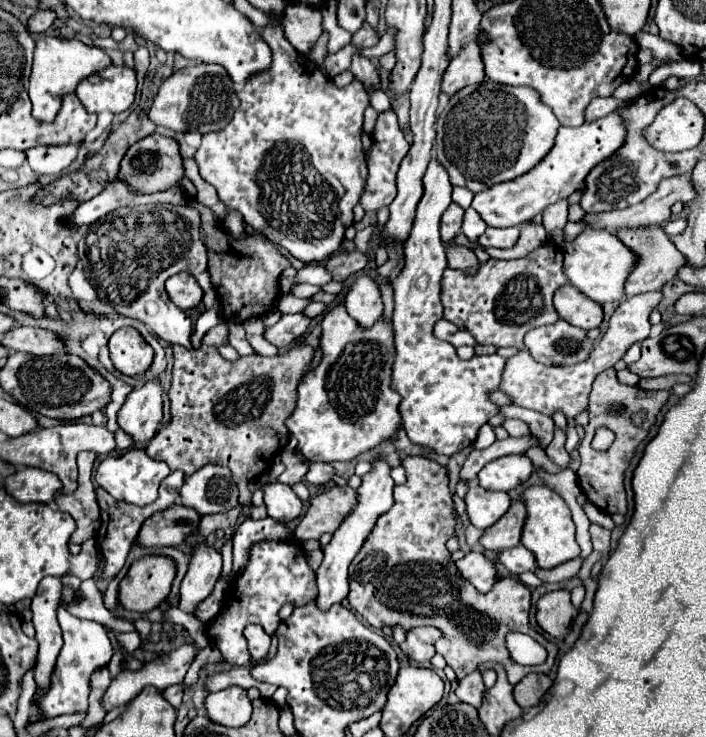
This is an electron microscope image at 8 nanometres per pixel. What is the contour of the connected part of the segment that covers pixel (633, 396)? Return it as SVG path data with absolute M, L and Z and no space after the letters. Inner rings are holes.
M609 368L597 376L593 382L593 390L589 394L589 424L585 426L585 438L579 444L581 454L581 468L577 470L579 486L583 494L587 494L589 502L595 504L599 510L607 514L627 514L627 498L623 488L623 476L631 462L631 458L637 452L637 446L647 438L649 428L655 424L657 414L667 404L669 392L645 392L637 386L623 386L619 384L615 370ZM599 426L607 426L615 432L615 442L607 452L597 452L591 448L593 432Z

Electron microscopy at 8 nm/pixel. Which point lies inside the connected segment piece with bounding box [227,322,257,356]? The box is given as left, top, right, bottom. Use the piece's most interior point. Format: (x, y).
(237, 339)

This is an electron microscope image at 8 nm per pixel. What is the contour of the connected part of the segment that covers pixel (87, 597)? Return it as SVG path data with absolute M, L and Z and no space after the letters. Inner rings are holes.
M93 580L81 582L81 588L75 592L73 600L67 604L67 610L73 612L73 616L81 616L81 618L89 618L93 622L99 622L99 624L107 626L109 630L113 630L115 634L133 632L133 624L111 616L111 612L103 604L103 596L97 590Z

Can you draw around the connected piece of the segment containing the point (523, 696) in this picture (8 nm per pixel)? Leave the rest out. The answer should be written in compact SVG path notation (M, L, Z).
M527 674L525 680L521 680L515 688L513 688L513 696L515 696L515 702L527 710L527 708L533 708L537 706L543 696L547 694L547 690L553 686L553 680L545 674Z

